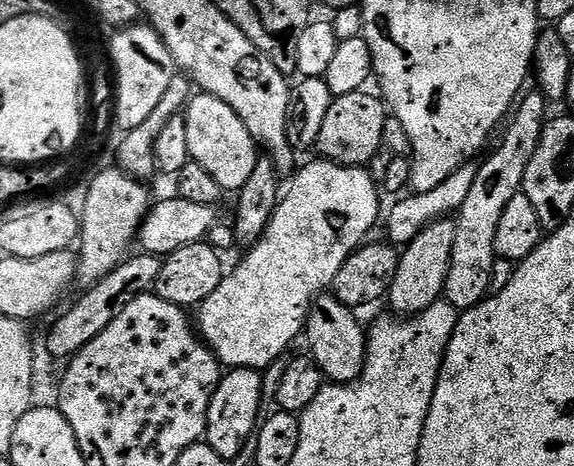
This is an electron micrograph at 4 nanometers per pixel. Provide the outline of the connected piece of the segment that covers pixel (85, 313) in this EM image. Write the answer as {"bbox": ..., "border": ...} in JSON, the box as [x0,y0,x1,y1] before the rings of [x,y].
{"bbox":[45,255,162,361],"border":[[[135,255],[126,258],[111,274],[88,288],[85,296],[50,329],[45,347],[55,358],[68,361],[78,355],[83,348],[91,345],[91,341],[95,341],[95,337],[99,337],[99,333],[103,333],[103,329],[107,329],[107,325],[111,325],[111,321],[115,321],[115,317],[119,317],[119,313],[123,313],[123,309],[127,309],[127,305],[131,305],[131,301],[135,301],[135,297],[148,295],[156,288],[162,260],[155,255]]]}

